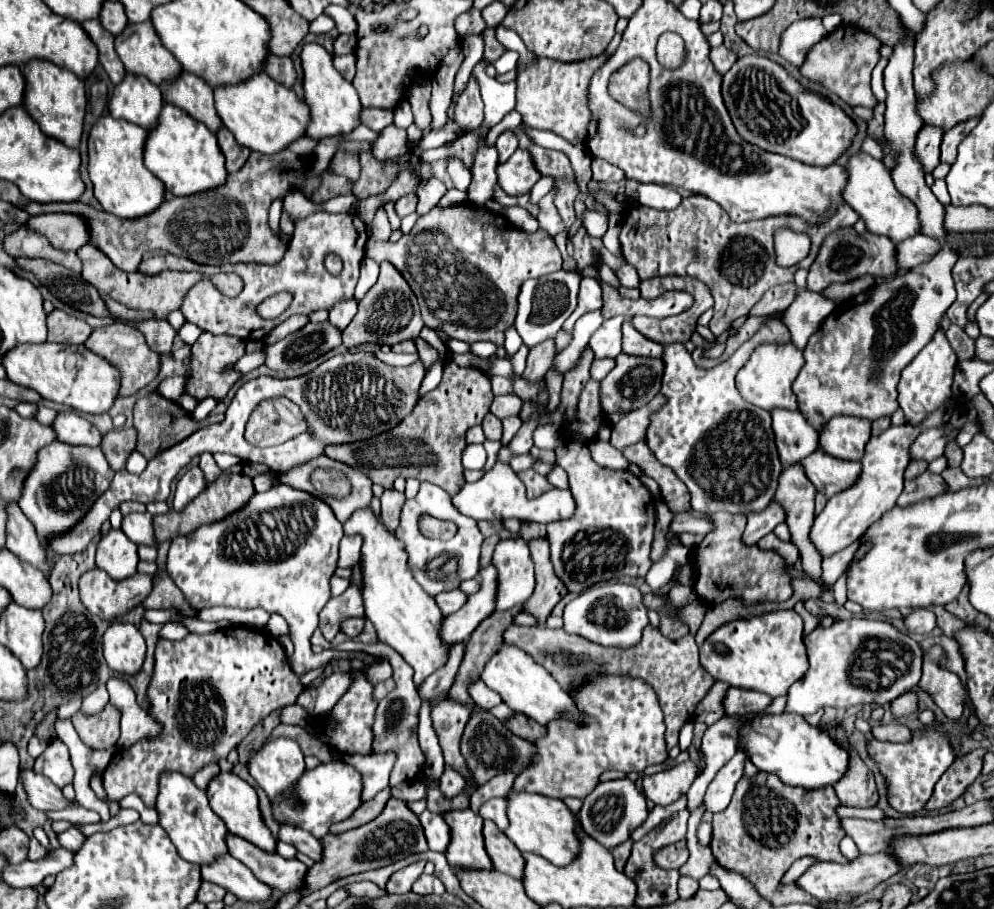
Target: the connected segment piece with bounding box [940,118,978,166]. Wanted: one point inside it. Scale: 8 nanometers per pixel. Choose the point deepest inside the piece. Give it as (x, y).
(949, 148)

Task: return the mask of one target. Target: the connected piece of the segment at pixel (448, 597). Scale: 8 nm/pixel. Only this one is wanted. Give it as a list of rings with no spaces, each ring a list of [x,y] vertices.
[[[450,590],[450,592],[442,592],[436,596],[436,604],[442,610],[442,614],[448,612],[456,612],[462,608],[462,604],[466,604],[466,594],[462,590]]]

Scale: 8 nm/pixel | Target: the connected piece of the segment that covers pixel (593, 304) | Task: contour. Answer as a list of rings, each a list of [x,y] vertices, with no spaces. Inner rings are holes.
[[[582,278],[582,282],[580,282],[580,292],[578,292],[578,306],[576,306],[576,310],[572,312],[572,316],[564,322],[562,330],[572,332],[574,322],[576,322],[582,314],[592,312],[592,310],[598,310],[600,306],[602,306],[602,290],[600,290],[600,284],[598,284],[594,278]]]

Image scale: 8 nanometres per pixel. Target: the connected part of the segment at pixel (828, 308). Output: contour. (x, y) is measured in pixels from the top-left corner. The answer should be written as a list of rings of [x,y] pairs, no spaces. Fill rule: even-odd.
[[[800,292],[790,310],[784,312],[782,322],[792,334],[792,342],[798,348],[804,348],[808,338],[818,330],[818,326],[826,320],[826,316],[834,310],[834,302],[826,300],[816,292]]]

